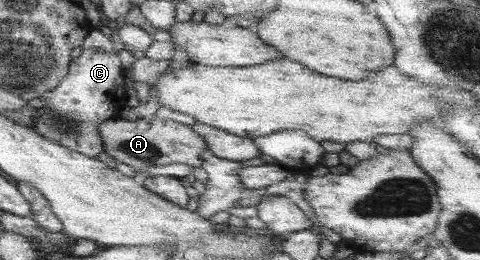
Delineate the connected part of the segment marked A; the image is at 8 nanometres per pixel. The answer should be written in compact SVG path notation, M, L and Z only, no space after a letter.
M154 115L137 118L135 121L125 121L119 117L102 122L98 133L107 156L114 158L117 163L127 164L133 170L143 171L149 166L158 164L187 164L191 168L199 167L203 155L208 153L202 138L193 132L190 125L184 125L170 119L160 119Z

